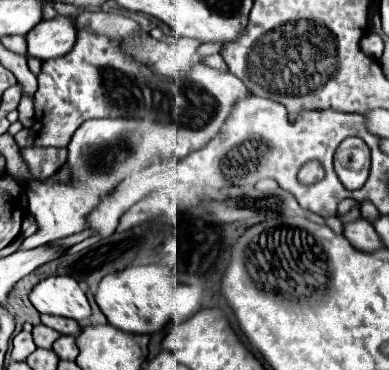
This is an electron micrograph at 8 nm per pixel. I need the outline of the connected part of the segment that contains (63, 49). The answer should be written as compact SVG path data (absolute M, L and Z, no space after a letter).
M55 16L49 20L41 20L27 34L27 52L29 56L51 60L71 52L75 40L77 40L75 20L69 16Z

